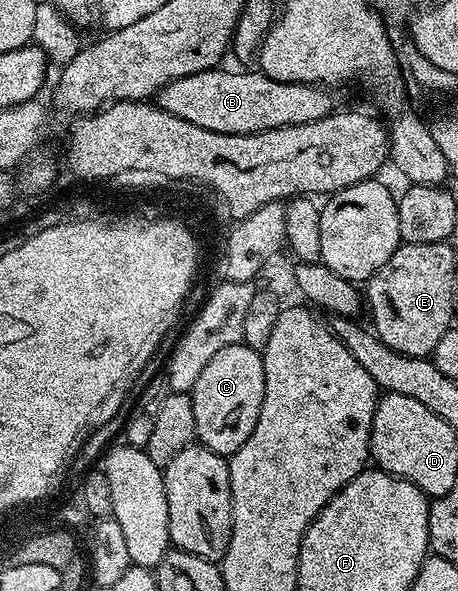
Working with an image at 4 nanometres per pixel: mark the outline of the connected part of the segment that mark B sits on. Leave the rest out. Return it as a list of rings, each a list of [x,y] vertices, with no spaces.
[[[213,69],[194,73],[190,77],[178,77],[170,81],[158,92],[158,105],[164,111],[174,113],[174,117],[182,117],[182,121],[190,121],[194,125],[202,125],[202,129],[210,129],[214,133],[227,135],[255,135],[257,131],[269,131],[275,127],[293,127],[306,121],[318,121],[332,114],[331,90],[314,83],[283,83],[271,80],[259,70],[240,69],[244,71],[220,71]]]

